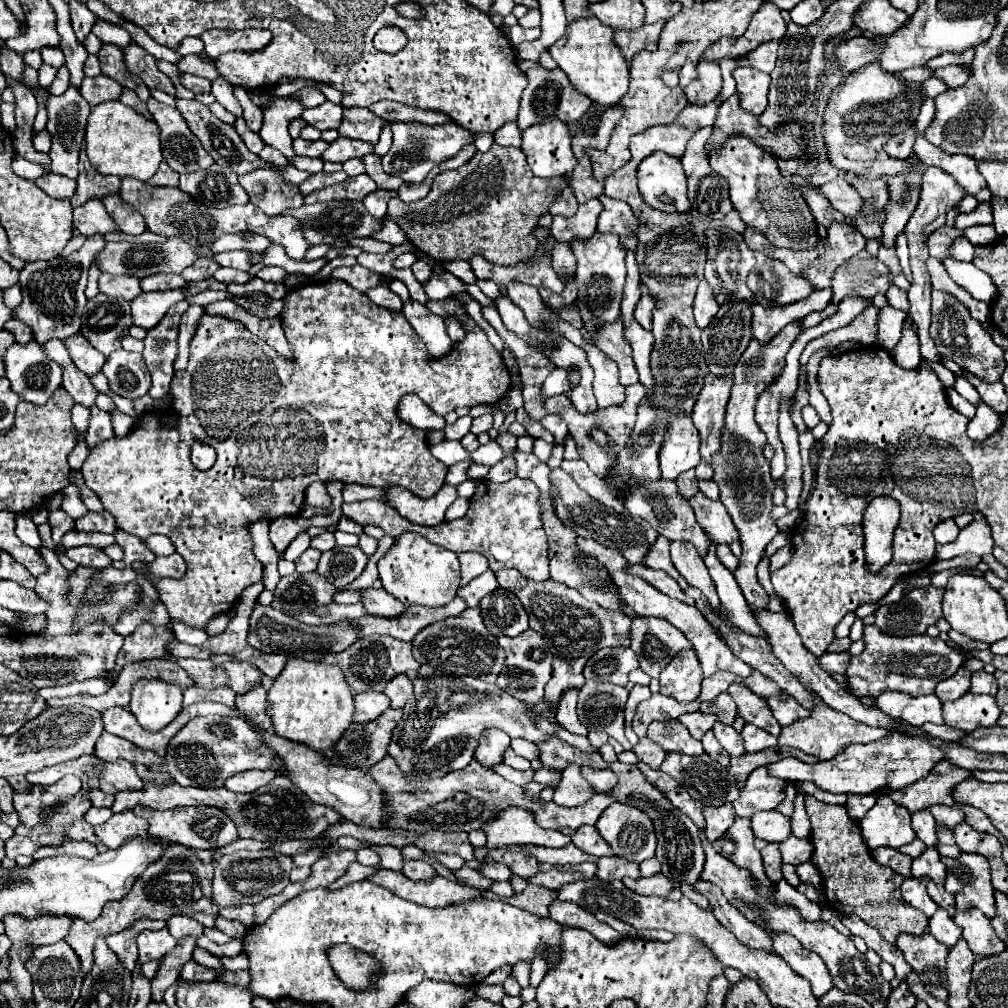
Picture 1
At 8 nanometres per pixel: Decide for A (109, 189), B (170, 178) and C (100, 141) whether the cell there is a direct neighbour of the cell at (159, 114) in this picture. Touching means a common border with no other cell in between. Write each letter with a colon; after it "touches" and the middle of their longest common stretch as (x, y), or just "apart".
A: apart
B: touches (171, 167)
C: touches (159, 137)

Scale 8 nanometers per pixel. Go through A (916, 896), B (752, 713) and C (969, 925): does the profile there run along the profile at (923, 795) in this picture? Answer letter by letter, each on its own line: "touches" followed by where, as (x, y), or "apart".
A: apart
B: apart
C: apart

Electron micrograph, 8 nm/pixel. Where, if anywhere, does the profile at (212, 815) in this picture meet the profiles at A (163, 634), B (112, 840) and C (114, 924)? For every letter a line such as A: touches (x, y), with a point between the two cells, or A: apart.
A: apart
B: touches (142, 818)
C: touches (182, 844)

